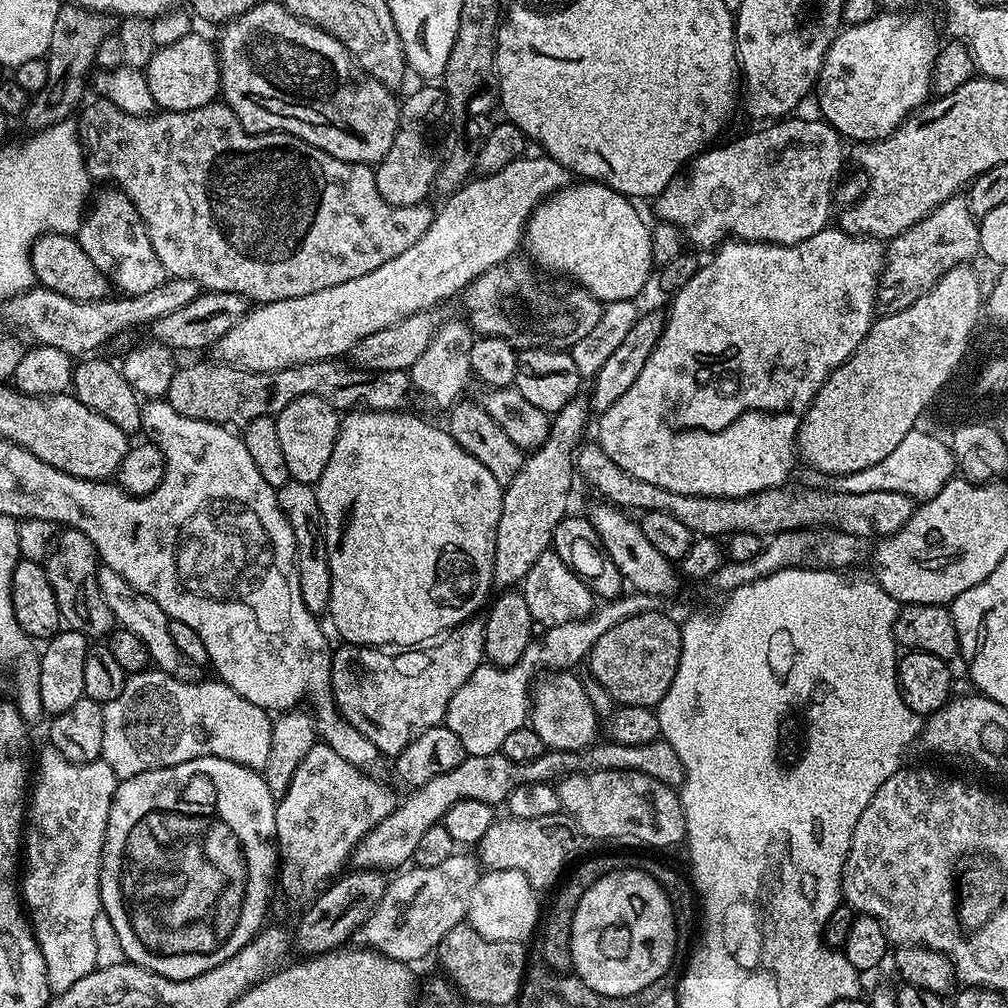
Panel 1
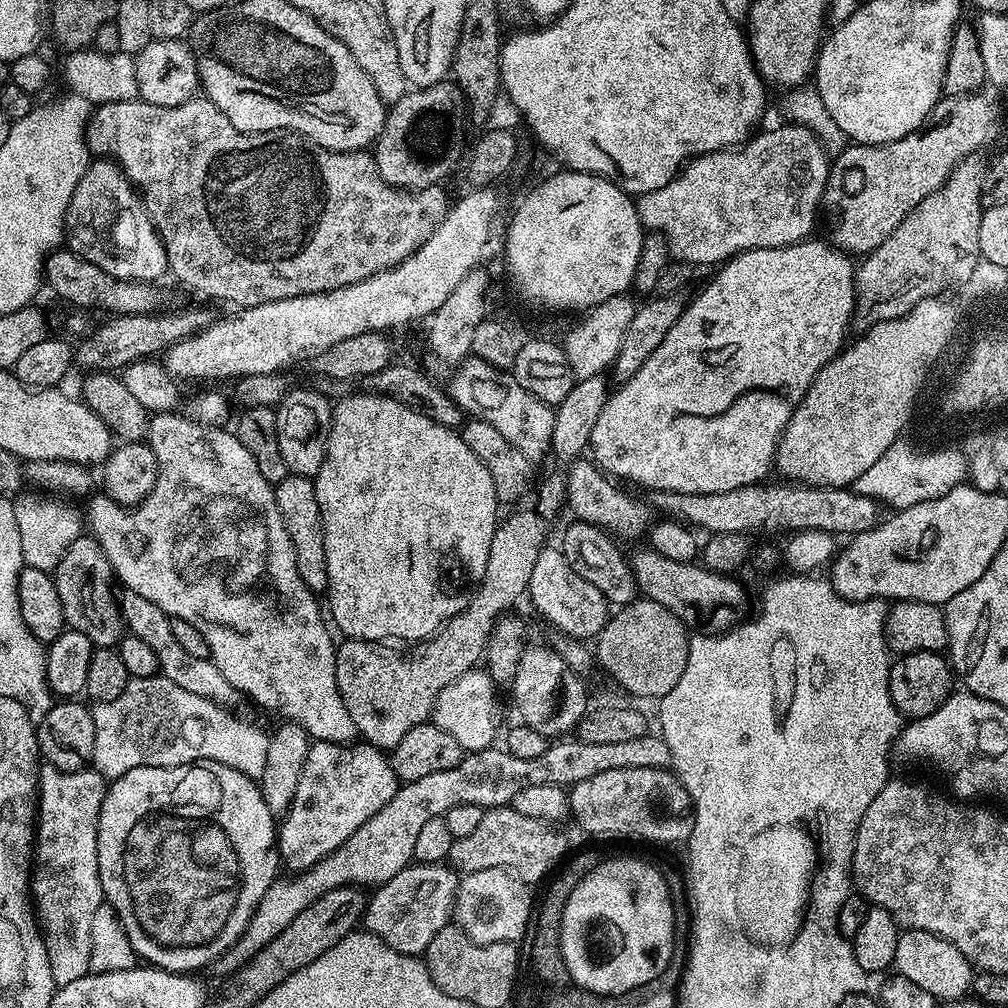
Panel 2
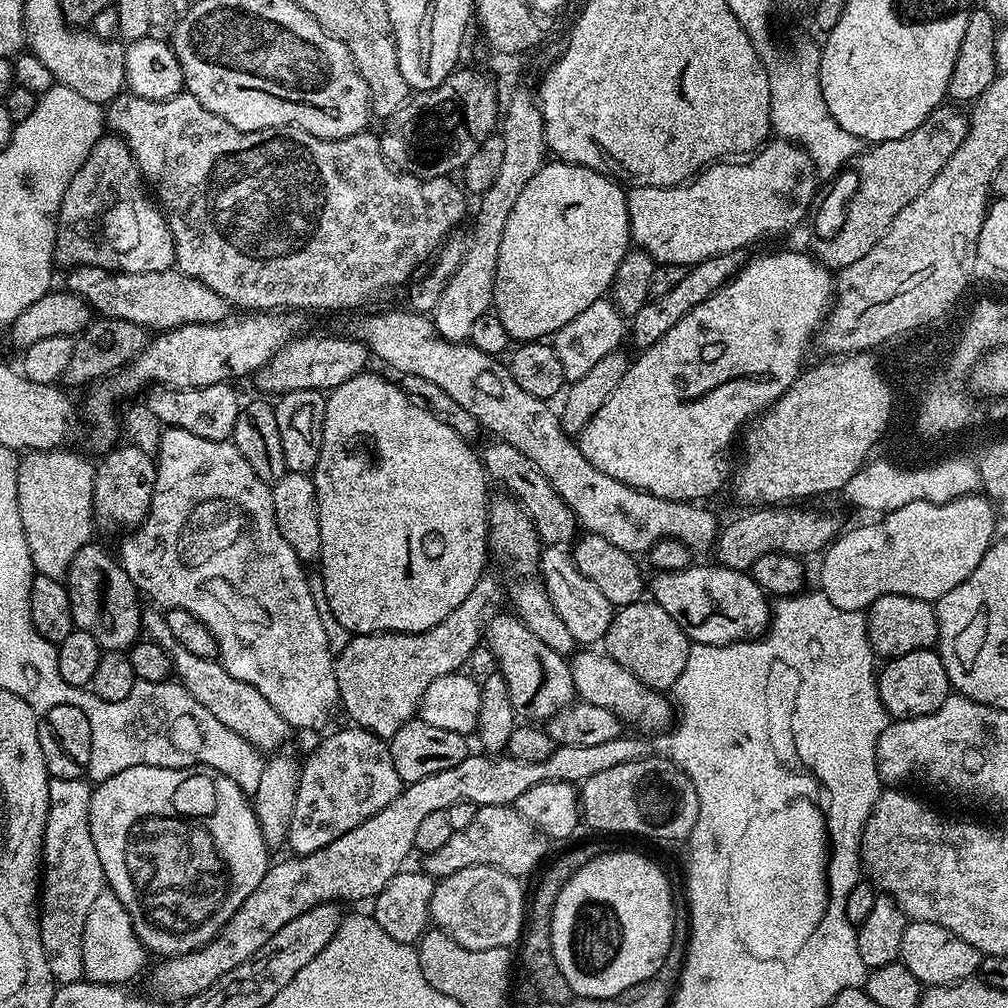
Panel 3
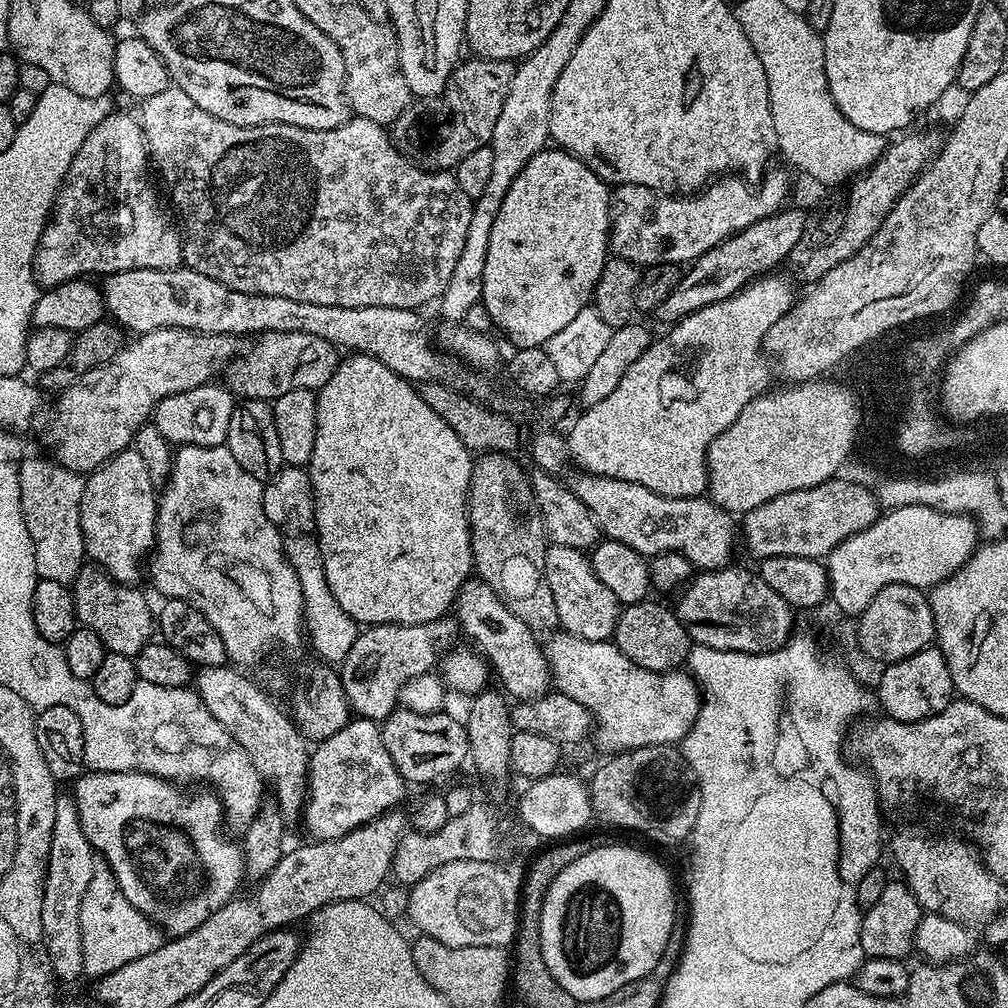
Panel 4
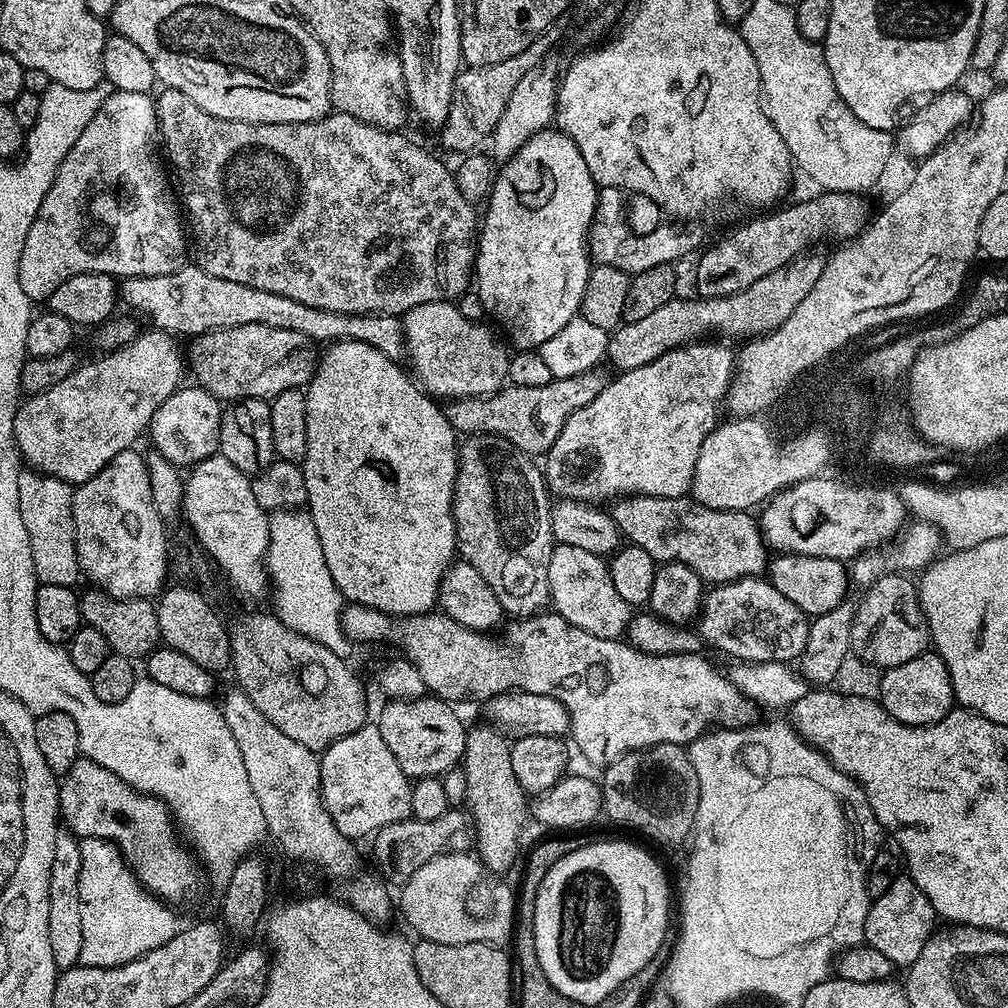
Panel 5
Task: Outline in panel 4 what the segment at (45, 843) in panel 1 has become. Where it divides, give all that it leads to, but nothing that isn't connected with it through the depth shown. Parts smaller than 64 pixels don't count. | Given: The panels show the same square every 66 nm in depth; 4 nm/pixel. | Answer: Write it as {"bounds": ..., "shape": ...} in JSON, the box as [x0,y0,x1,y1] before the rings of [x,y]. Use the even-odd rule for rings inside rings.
{"bounds":[42,794,94,981],"shape":[[[68,794],[57,795],[48,872],[44,875],[42,894],[42,934],[52,974],[57,981],[76,980],[84,976],[80,915],[82,894],[86,894],[86,886],[90,886],[92,877],[92,856],[94,857],[94,849],[86,834],[82,834],[82,822],[78,818],[76,801]]]}

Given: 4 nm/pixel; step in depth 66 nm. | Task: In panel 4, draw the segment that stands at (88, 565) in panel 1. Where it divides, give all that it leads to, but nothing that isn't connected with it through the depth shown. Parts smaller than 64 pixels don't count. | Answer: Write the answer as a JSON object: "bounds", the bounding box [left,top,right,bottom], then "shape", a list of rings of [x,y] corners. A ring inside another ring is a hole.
{"bounds":[72,566,154,658],"shape":[[[85,566],[72,581],[72,601],[77,621],[83,627],[94,630],[98,638],[102,638],[105,649],[123,656],[135,658],[154,636],[154,608],[136,589],[136,586],[119,584],[102,568]],[[153,632],[153,636],[152,636]]]}

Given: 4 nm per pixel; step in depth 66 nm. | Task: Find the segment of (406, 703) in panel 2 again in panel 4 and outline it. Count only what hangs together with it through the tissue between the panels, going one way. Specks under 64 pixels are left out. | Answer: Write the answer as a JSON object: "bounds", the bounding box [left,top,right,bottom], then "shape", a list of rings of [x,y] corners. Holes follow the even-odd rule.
{"bounds":[338,618,458,721],"shape":[[[452,618],[431,620],[425,624],[374,624],[365,627],[357,635],[354,646],[350,646],[350,654],[346,654],[346,658],[338,665],[340,681],[346,690],[349,709],[357,717],[365,720],[384,721],[400,704],[400,691],[404,683],[410,678],[421,676],[423,672],[433,671],[442,653],[453,647],[452,639],[456,634],[458,636],[458,624]]]}

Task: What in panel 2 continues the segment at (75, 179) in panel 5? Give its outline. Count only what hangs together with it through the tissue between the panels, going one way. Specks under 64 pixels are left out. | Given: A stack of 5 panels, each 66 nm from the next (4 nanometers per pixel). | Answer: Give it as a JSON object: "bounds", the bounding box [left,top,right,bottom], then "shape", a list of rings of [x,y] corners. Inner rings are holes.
{"bounds":[64,158,168,282],"shape":[[[96,158],[89,163],[70,198],[64,231],[69,251],[119,280],[156,282],[160,275],[168,272],[166,252],[156,227],[150,222],[144,201],[120,165],[111,158]]]}

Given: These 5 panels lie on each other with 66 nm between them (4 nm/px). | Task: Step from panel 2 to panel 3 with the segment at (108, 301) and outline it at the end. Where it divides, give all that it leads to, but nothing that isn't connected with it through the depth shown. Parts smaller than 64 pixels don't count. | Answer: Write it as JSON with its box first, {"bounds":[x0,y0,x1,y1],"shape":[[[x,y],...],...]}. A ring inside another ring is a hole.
{"bounds":[67,265,230,330],"shape":[[[78,265],[67,274],[67,291],[78,294],[93,313],[106,320],[134,322],[145,330],[167,330],[183,324],[219,324],[230,316],[230,305],[222,294],[214,294],[210,286],[179,270],[113,272],[111,268]]]}

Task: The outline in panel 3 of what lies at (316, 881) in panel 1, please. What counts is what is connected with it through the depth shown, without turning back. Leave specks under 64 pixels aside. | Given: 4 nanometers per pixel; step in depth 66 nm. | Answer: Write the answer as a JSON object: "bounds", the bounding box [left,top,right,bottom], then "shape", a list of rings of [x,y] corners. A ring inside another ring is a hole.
{"bounds":[287,726,402,856],"shape":[[[347,726],[328,736],[303,761],[294,818],[290,818],[287,847],[297,856],[314,854],[334,838],[342,838],[366,818],[378,814],[400,793],[402,782],[394,770],[387,743],[364,728]]]}

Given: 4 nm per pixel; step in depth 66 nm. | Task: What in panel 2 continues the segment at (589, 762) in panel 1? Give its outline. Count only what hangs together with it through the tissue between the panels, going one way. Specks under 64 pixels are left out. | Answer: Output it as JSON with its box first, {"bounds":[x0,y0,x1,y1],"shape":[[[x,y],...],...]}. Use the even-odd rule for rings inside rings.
{"bounds":[214,734,672,974],"shape":[[[646,734],[642,738],[629,738],[626,742],[586,742],[579,738],[560,738],[555,742],[549,743],[548,748],[532,758],[518,758],[508,752],[503,747],[493,746],[483,748],[477,752],[470,752],[458,762],[458,766],[450,766],[450,770],[438,770],[438,774],[426,774],[426,778],[409,780],[401,783],[396,789],[394,798],[370,818],[342,846],[338,846],[329,856],[322,857],[314,866],[310,866],[304,872],[285,875],[283,878],[277,878],[272,881],[266,894],[258,902],[246,930],[240,935],[235,945],[228,951],[224,952],[214,961],[214,968],[225,974],[231,974],[241,967],[245,962],[252,960],[269,944],[274,937],[282,934],[306,906],[310,906],[322,894],[326,894],[335,888],[346,888],[349,886],[379,886],[394,874],[398,874],[413,863],[412,855],[414,854],[414,842],[418,839],[418,833],[422,831],[425,822],[430,822],[430,818],[438,818],[444,813],[449,812],[455,804],[469,804],[478,806],[482,809],[502,808],[511,805],[514,794],[518,790],[526,790],[526,786],[571,786],[578,782],[586,782],[586,778],[594,778],[594,774],[602,774],[605,770],[622,770],[623,768],[668,768],[672,762],[670,746],[666,746],[663,736],[659,734]]]}

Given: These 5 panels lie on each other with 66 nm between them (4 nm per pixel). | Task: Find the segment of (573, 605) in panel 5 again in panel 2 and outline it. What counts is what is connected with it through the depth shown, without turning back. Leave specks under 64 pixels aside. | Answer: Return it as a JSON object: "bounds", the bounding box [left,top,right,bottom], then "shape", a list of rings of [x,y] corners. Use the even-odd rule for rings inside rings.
{"bounds":[526,546,610,642],"shape":[[[556,546],[540,549],[538,562],[534,562],[534,574],[530,574],[526,596],[529,601],[532,599],[532,604],[542,619],[549,620],[565,637],[575,637],[579,641],[588,642],[596,638],[610,617],[608,600],[597,587],[575,573],[567,564],[561,549]]]}

